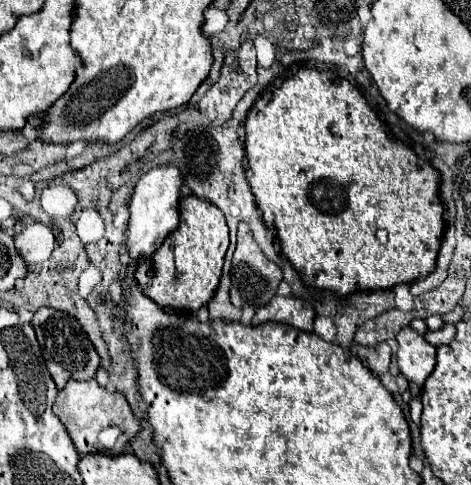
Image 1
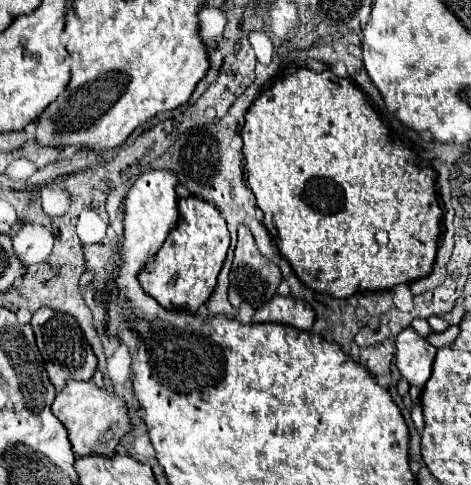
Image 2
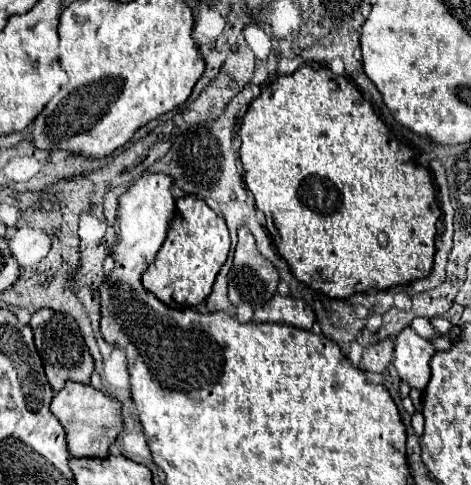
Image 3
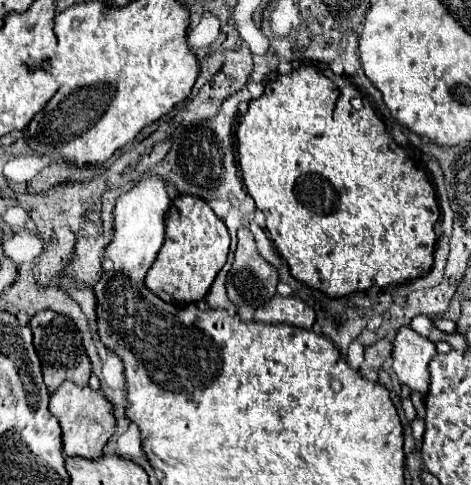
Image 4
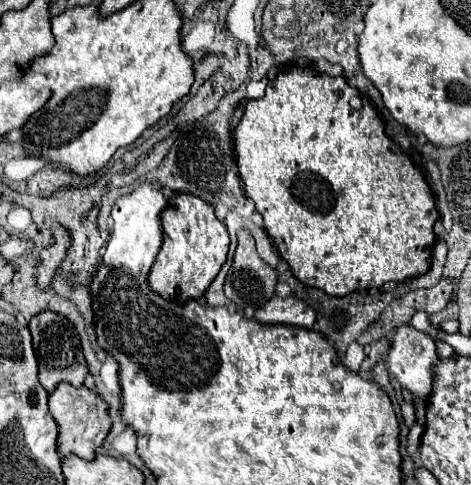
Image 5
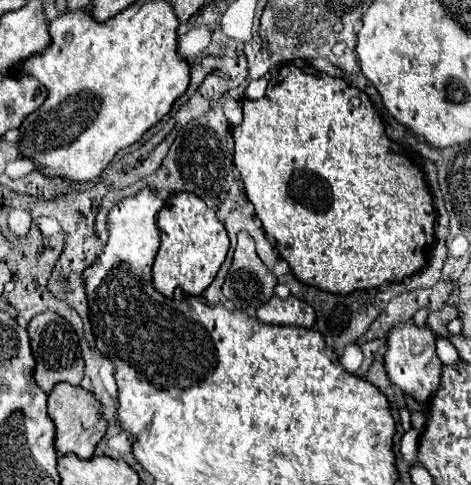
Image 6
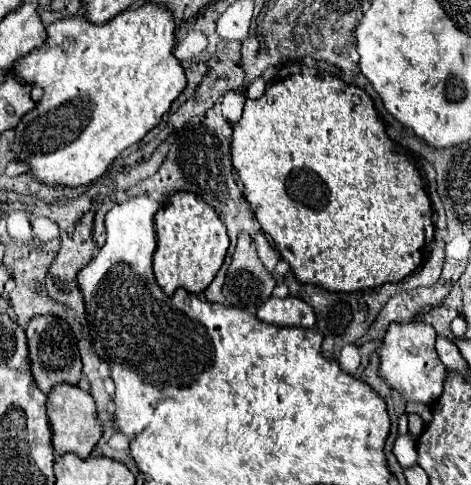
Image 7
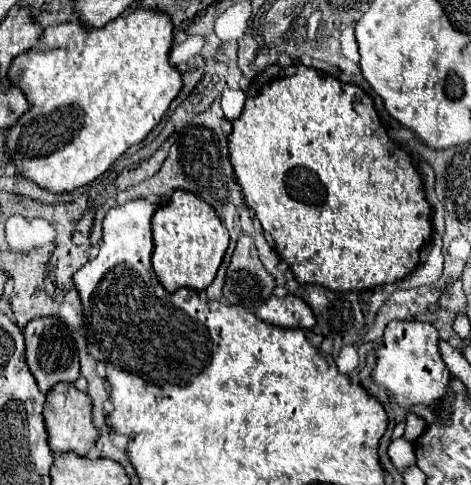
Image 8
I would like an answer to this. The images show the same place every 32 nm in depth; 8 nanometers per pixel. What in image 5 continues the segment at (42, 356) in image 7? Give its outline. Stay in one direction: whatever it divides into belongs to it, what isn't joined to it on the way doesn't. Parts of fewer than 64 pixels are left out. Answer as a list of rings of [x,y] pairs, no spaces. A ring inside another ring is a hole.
[[[40,312],[36,314],[30,324],[28,324],[30,332],[32,332],[32,344],[34,344],[34,352],[38,356],[40,362],[40,382],[44,384],[44,388],[48,392],[52,392],[60,382],[70,382],[74,386],[82,386],[86,376],[88,376],[88,364],[86,358],[82,354],[82,346],[80,346],[80,336],[74,328],[74,324],[56,314],[56,312]]]

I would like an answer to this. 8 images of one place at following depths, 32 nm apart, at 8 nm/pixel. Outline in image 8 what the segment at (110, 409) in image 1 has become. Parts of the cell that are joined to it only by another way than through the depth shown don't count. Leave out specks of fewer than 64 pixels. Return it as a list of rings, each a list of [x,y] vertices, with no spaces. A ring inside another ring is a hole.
[[[56,384],[46,394],[44,418],[50,434],[50,448],[56,454],[74,452],[78,456],[86,456],[100,436],[98,428],[92,422],[92,398],[86,392],[80,392],[74,384]]]

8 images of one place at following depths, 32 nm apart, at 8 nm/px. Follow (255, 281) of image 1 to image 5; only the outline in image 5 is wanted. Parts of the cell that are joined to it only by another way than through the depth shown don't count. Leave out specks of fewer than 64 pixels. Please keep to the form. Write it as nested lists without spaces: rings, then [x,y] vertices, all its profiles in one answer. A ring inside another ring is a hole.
[[[248,230],[238,232],[234,264],[228,272],[224,292],[238,308],[260,308],[274,296],[278,274],[256,252],[254,238]]]

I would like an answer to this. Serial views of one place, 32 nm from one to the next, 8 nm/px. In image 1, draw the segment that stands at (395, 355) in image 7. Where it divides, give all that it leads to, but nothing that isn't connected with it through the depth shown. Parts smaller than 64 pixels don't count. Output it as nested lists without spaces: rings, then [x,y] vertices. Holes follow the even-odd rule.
[[[410,326],[402,328],[396,340],[398,340],[396,358],[400,372],[410,382],[422,386],[436,364],[436,348],[430,342],[426,342],[422,334],[414,332]]]

